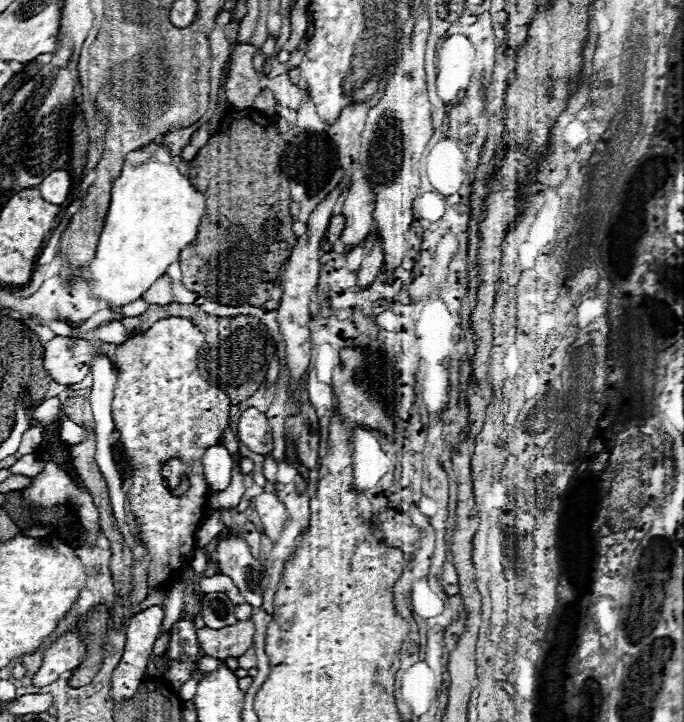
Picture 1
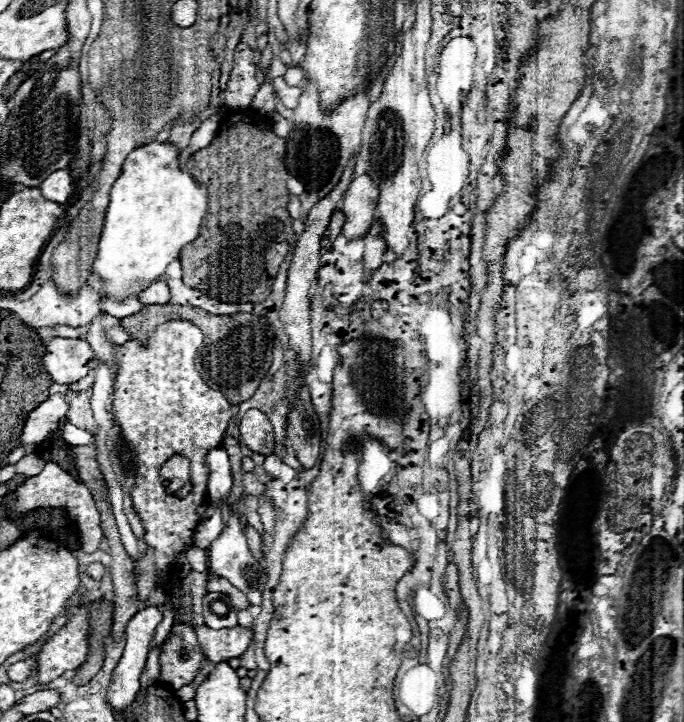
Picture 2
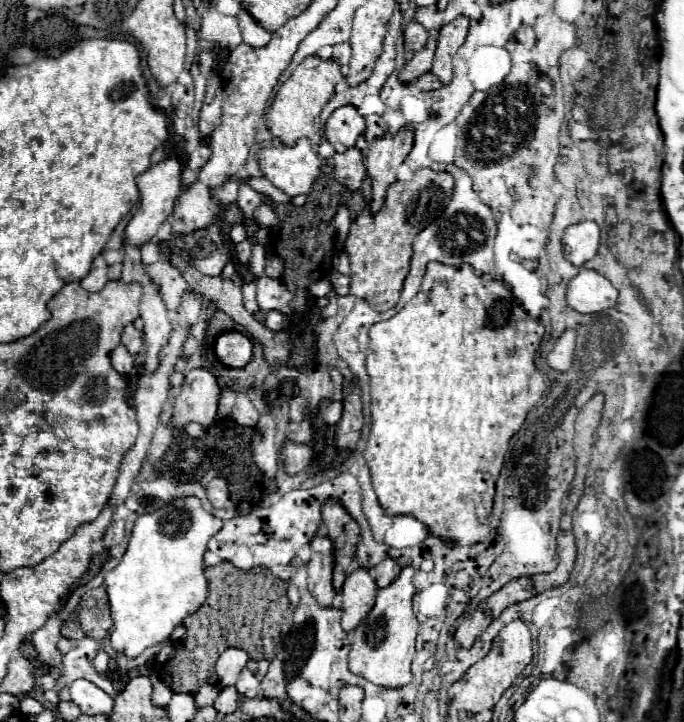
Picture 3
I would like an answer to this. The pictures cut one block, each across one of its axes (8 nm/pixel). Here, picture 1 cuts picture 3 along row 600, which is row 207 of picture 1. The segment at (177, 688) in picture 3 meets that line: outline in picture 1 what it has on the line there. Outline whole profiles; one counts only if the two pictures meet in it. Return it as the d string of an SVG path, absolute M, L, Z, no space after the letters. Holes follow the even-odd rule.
M230 110L218 130L208 138L188 164L188 176L194 188L200 188L206 198L206 214L200 220L196 240L180 252L182 284L212 302L224 306L262 306L274 288L282 264L288 260L298 236L292 230L290 218L290 186L288 176L280 170L280 158L286 150L286 140L278 132L274 120L256 110Z

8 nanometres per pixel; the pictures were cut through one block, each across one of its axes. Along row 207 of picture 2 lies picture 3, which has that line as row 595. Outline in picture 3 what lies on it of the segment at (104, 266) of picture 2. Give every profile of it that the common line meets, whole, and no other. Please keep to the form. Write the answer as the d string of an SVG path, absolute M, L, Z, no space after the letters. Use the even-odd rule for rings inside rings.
M184 496L176 498L162 508L158 508L152 514L142 514L134 522L134 530L126 548L126 554L122 556L120 564L112 568L106 574L106 590L110 598L110 610L114 628L110 632L110 640L116 652L126 656L138 656L146 648L156 646L170 638L172 630L184 622L184 618L192 612L196 612L208 594L208 582L204 576L204 554L208 550L208 540L222 530L224 522L204 510L200 498L196 496Z

